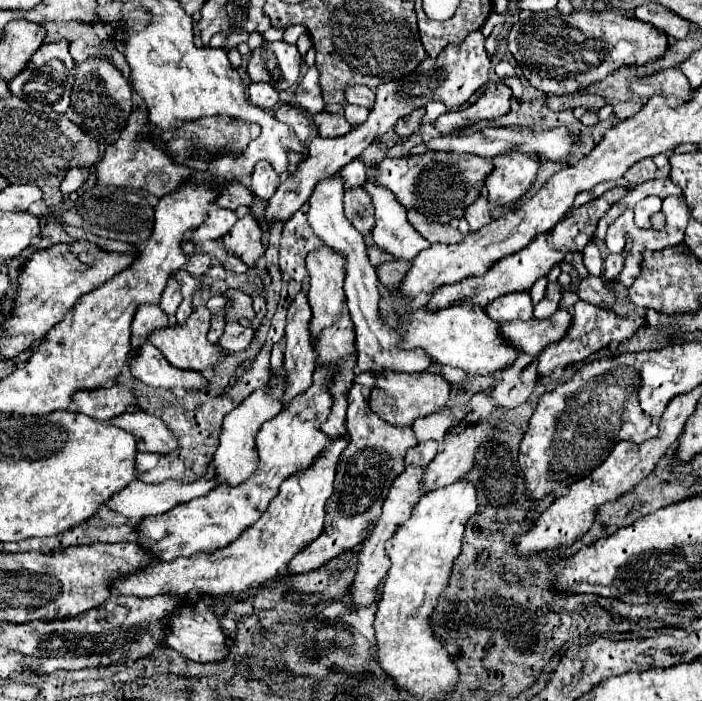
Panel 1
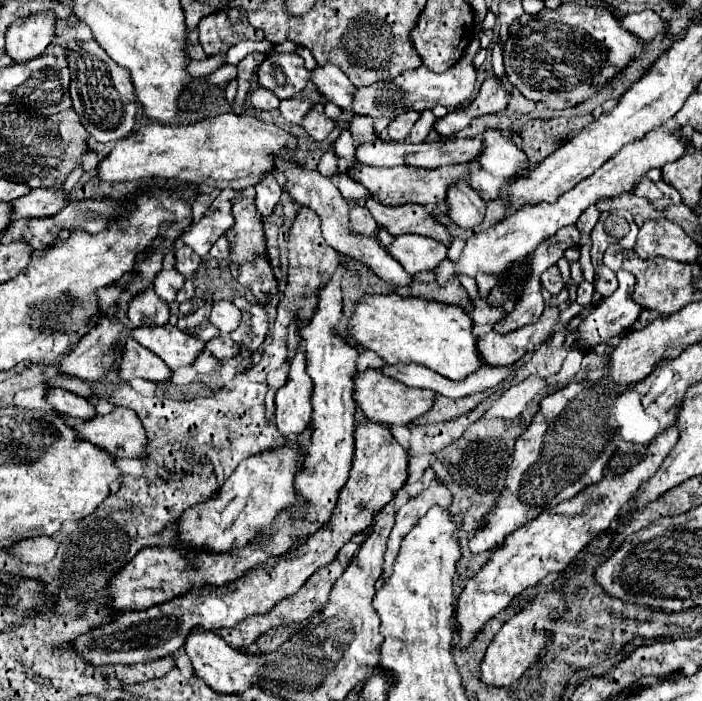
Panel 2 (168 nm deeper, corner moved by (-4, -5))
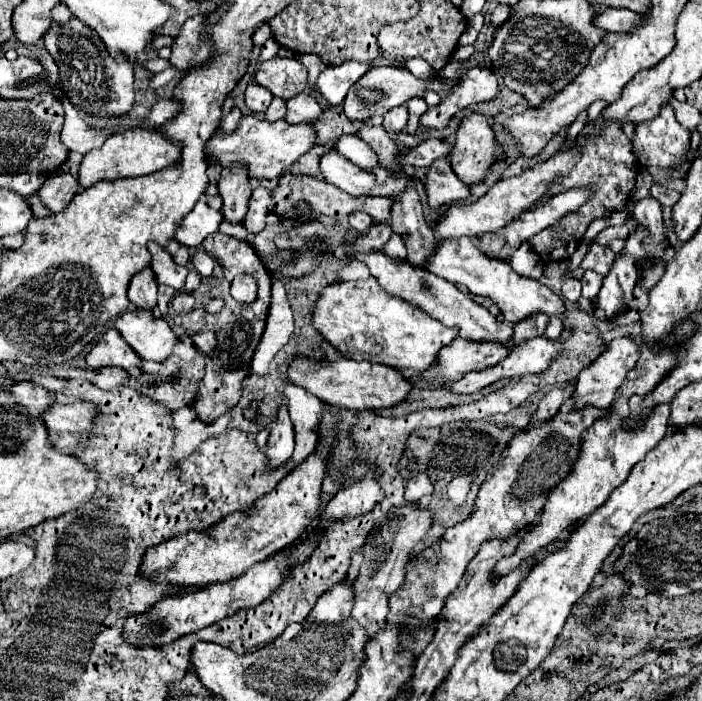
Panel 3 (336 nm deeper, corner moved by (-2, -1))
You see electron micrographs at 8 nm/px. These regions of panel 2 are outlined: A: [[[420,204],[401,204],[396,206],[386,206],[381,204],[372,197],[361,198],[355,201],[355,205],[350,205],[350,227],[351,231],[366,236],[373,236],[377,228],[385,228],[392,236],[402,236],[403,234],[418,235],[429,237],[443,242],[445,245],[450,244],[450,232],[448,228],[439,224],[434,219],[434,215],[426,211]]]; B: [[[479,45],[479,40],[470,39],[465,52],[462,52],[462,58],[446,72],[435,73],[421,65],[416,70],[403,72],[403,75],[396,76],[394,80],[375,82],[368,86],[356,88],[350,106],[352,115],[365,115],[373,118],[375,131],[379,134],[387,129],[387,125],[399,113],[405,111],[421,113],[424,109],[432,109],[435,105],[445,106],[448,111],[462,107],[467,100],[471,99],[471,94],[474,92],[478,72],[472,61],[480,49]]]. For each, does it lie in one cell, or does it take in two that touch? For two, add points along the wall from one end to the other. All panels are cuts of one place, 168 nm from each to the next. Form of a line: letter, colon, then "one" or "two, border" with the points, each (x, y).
A: two, border (355, 205), (363, 206), (378, 226)
B: one

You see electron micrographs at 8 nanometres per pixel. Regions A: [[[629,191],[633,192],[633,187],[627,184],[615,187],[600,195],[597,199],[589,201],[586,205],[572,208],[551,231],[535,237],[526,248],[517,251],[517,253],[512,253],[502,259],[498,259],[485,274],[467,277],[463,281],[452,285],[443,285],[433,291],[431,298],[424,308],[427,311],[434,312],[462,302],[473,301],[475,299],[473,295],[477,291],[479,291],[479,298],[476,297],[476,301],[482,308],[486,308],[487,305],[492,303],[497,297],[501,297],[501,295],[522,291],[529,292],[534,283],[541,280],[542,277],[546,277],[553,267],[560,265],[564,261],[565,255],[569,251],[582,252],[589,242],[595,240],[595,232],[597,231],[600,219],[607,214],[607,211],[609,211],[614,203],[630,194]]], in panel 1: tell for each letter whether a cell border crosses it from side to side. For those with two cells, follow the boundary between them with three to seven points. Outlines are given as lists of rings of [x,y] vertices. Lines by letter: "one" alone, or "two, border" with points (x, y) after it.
A: one

